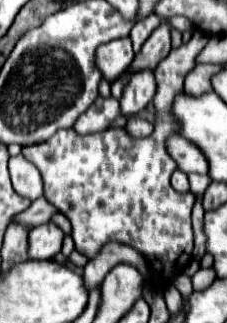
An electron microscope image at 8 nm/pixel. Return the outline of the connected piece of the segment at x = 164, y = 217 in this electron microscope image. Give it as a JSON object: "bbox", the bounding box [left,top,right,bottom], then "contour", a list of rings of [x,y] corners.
{"bbox":[21,31,211,287],"contour":[[[195,31],[189,43],[173,49],[155,69],[155,129],[145,139],[133,139],[123,129],[107,129],[95,135],[77,135],[73,129],[57,131],[47,143],[23,147],[21,153],[29,159],[43,177],[43,191],[73,225],[75,249],[87,259],[93,259],[103,245],[117,241],[137,249],[151,267],[153,283],[167,287],[173,275],[179,275],[191,261],[193,231],[191,209],[193,193],[177,193],[169,179],[177,169],[165,149],[169,135],[179,133],[179,125],[171,115],[171,99],[183,91],[185,75],[197,65],[195,59],[207,45],[211,35]]]}

